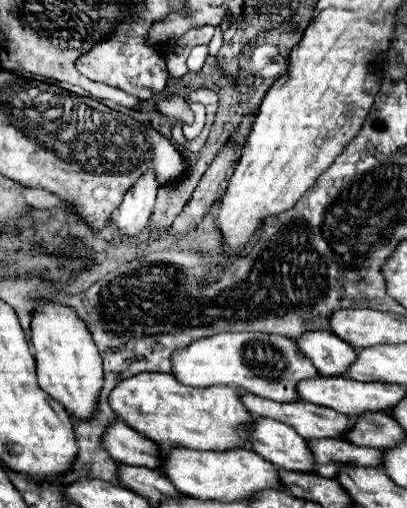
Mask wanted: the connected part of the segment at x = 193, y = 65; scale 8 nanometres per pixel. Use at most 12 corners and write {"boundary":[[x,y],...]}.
{"boundary":[[194,46],[188,56],[188,70],[204,66],[208,46]]}

